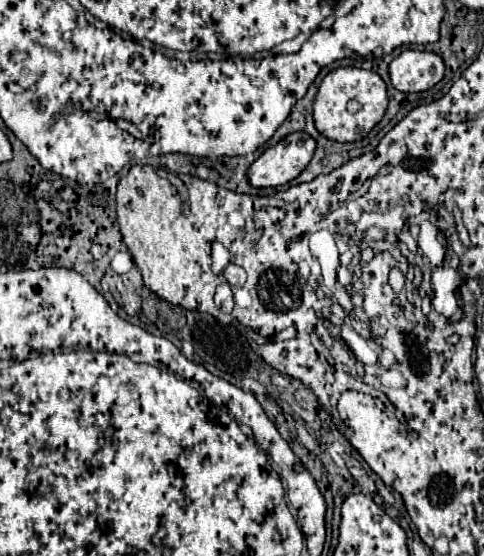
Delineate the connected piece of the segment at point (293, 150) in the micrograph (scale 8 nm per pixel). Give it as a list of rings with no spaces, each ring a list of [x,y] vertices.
[[[290,133],[278,145],[268,147],[250,167],[252,187],[278,187],[296,179],[310,163],[316,141],[308,133]]]

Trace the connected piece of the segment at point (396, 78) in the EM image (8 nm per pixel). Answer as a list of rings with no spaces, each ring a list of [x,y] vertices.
[[[402,51],[388,67],[392,85],[402,93],[432,89],[444,77],[444,61],[428,51]]]

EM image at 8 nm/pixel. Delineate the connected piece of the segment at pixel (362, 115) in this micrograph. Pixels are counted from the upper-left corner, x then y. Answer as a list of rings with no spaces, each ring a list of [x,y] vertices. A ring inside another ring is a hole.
[[[340,67],[330,71],[318,87],[318,93],[314,99],[314,123],[316,123],[316,129],[332,141],[340,141],[340,143],[362,141],[372,131],[372,127],[384,117],[386,107],[388,107],[386,83],[374,71]],[[350,99],[356,99],[362,105],[358,113],[346,111],[346,103]]]

